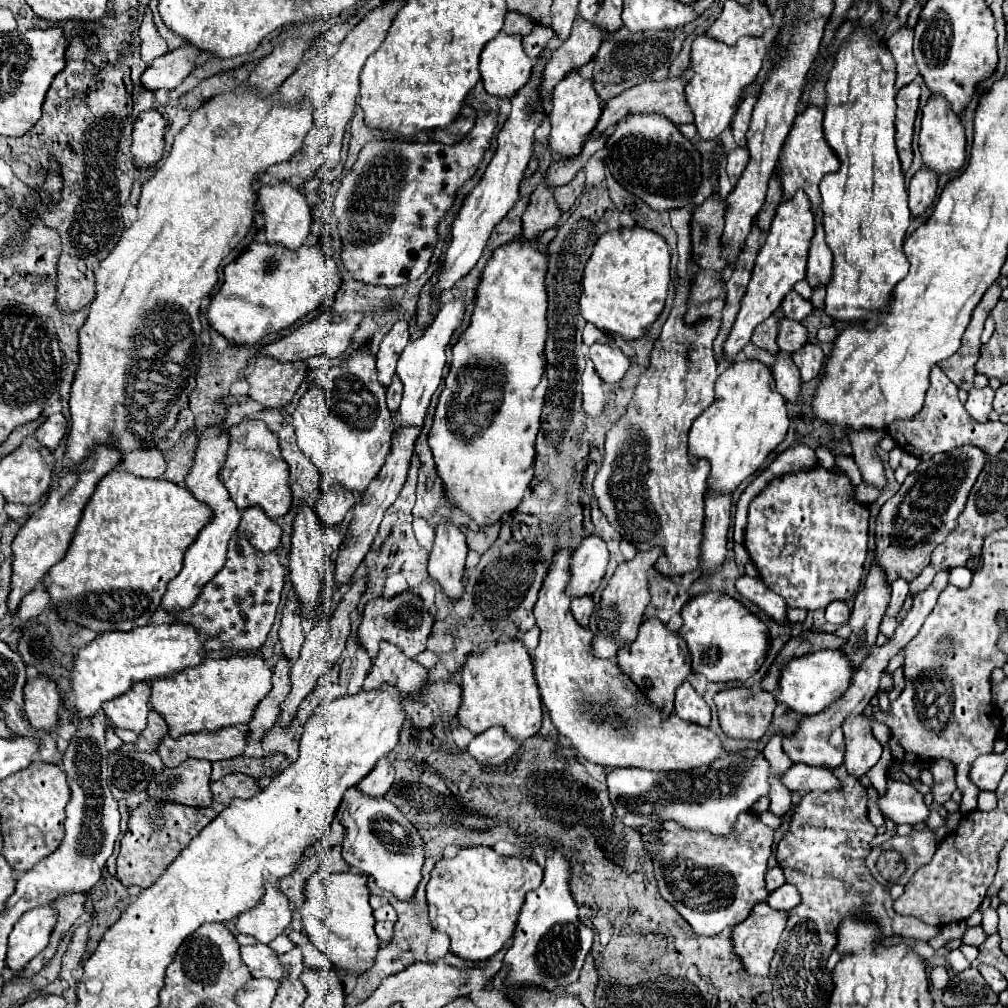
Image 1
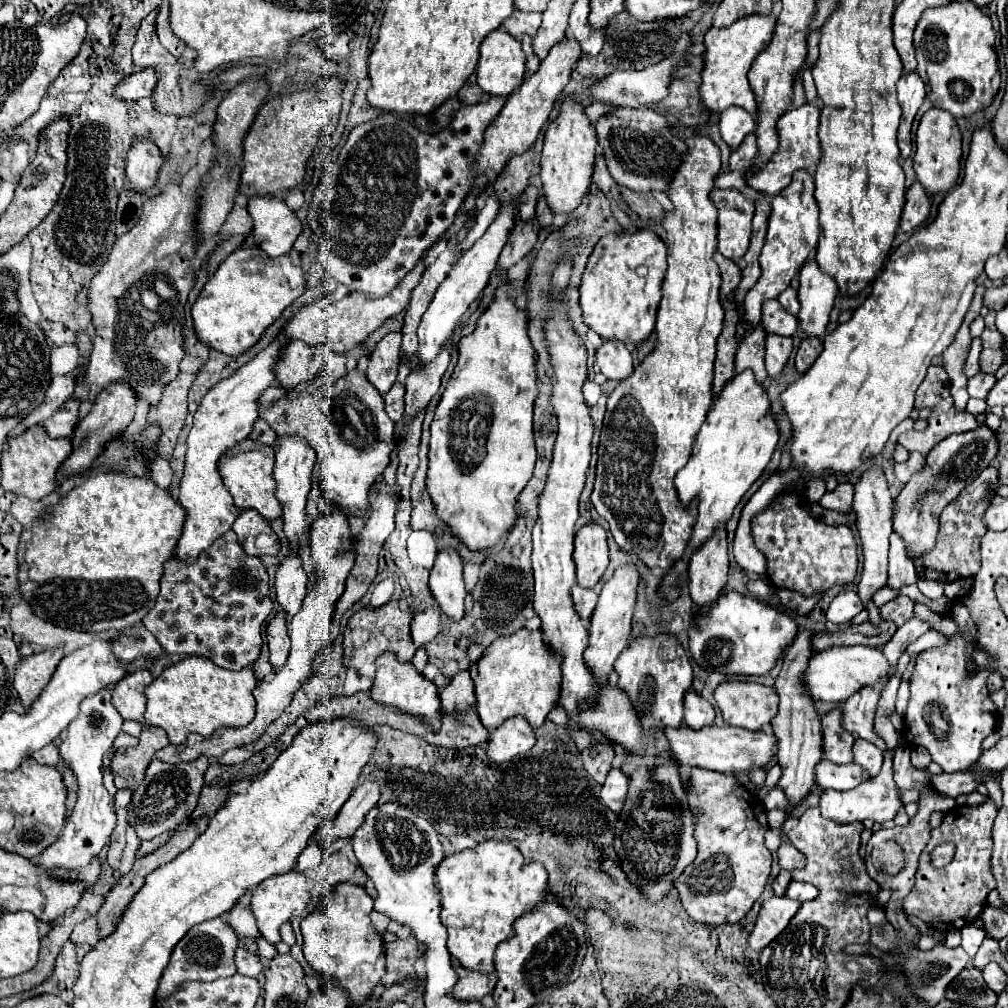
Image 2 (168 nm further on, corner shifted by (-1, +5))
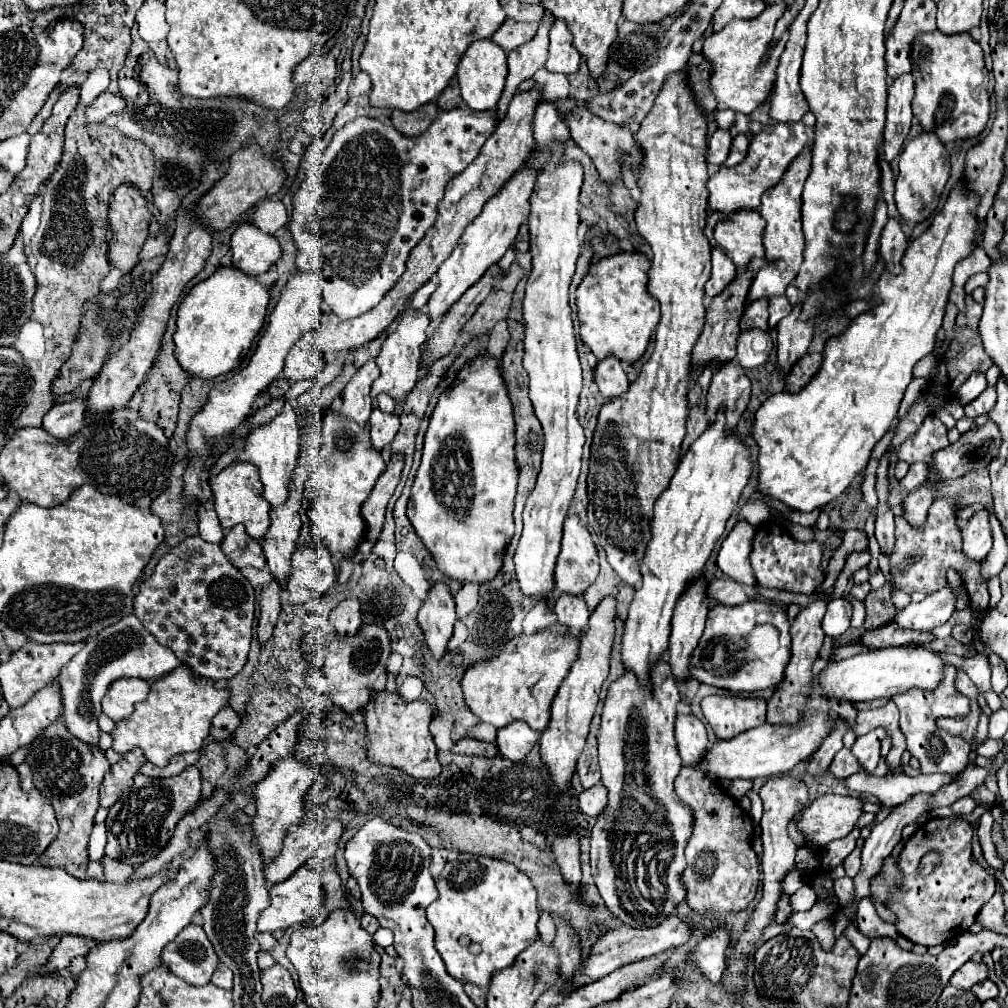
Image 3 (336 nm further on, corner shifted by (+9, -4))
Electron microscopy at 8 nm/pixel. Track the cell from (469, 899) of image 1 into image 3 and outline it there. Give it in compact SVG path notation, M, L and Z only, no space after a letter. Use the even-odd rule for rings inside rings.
M459 854L455 862L445 864L441 874L435 878L435 886L439 890L439 898L427 908L427 920L435 928L435 948L441 954L447 972L455 980L487 988L491 976L497 970L511 966L515 958L535 942L539 920L537 892L531 880L521 874L521 870L517 870L513 864L485 856Z

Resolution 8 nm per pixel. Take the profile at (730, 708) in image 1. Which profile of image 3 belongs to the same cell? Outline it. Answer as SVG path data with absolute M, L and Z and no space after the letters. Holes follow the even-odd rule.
M705 696L701 700L701 710L715 736L727 740L749 728L761 726L765 722L767 702L763 698Z

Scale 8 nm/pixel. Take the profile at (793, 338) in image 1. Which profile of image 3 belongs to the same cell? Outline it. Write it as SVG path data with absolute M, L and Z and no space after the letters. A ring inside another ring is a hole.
M759 298L759 300L753 300L745 306L741 322L739 322L741 330L745 330L749 326L769 330L769 326L767 326L767 302L769 302L769 298Z

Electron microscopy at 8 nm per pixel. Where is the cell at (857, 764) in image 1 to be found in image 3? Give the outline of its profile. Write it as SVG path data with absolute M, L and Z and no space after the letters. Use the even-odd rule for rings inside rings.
M875 728L865 736L859 736L851 748L851 752L855 754L855 758L865 766L867 772L873 772L877 762L879 762L879 748L881 748L881 740L887 736L885 728Z

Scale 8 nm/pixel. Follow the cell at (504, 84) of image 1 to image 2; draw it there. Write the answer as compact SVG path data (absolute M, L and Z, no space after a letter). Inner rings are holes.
M505 29L491 31L481 43L477 83L489 95L509 97L525 79L525 53L521 41Z

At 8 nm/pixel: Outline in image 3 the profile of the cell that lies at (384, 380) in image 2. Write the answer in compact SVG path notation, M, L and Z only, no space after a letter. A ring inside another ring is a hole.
M369 360L361 370L357 370L357 374L349 380L349 384L343 390L343 406L341 406L341 416L355 420L359 426L365 426L371 410L373 410L373 402L369 398L369 390L373 380L377 378L377 364L375 360Z

